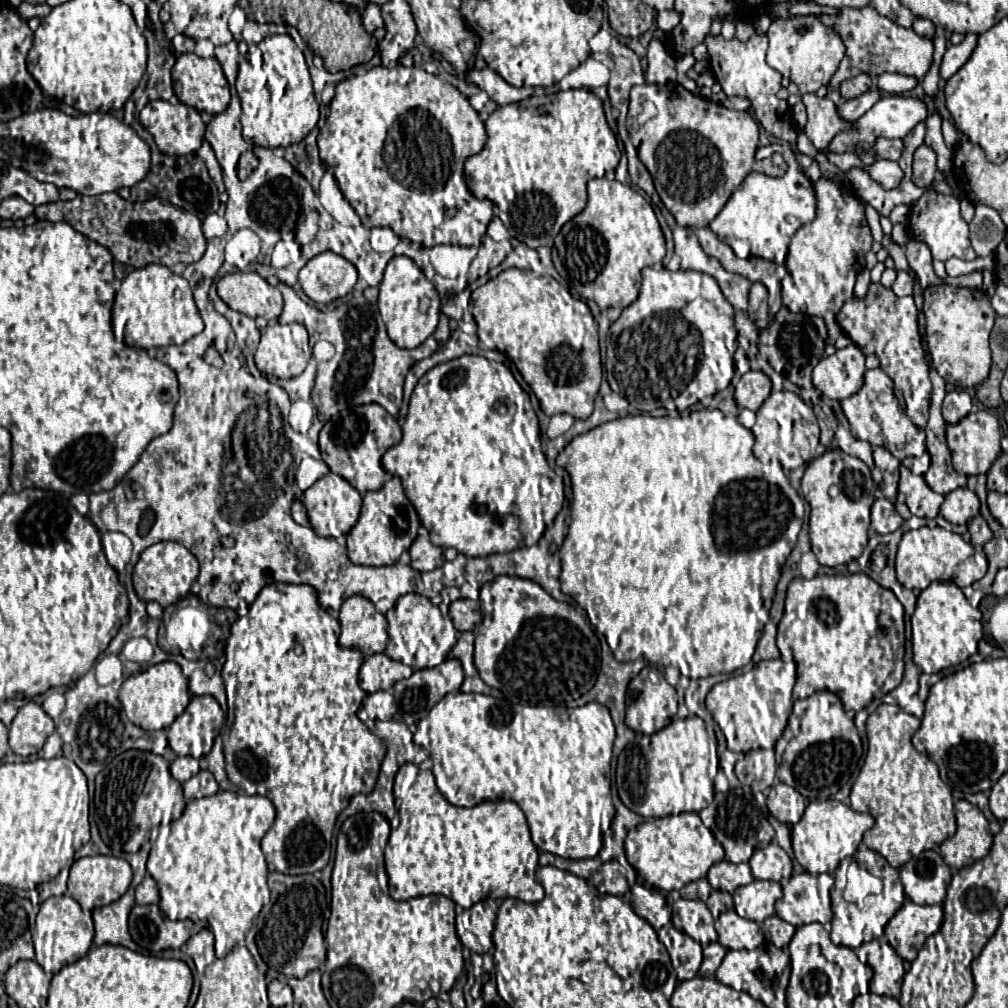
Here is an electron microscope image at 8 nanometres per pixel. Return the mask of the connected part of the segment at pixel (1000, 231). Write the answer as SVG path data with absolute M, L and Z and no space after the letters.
M976 206L976 216L970 222L970 240L976 256L994 254L998 244L1006 234L1006 226L1000 220L998 212L990 206Z

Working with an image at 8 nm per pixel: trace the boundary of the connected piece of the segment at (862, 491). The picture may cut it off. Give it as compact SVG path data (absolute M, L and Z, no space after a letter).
M828 450L806 466L802 478L802 494L808 500L810 512L810 542L822 566L838 566L856 560L868 542L870 508L876 500L876 484L870 468L842 450Z

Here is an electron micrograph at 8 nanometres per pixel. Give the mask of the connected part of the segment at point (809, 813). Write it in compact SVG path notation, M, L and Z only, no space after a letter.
M824 800L824 802L810 802L800 822L792 828L792 846L796 860L802 864L804 870L810 874L834 874L838 864L844 858L852 858L862 836L866 830L874 826L874 818L870 814L862 814L846 806L838 800Z

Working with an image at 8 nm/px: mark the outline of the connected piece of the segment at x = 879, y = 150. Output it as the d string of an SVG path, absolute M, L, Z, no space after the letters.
M876 138L874 142L874 150L876 150L876 156L884 158L884 160L900 160L900 150L902 150L902 140L896 140L896 138Z

